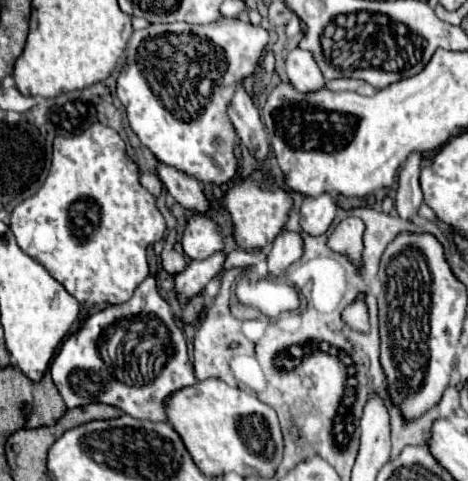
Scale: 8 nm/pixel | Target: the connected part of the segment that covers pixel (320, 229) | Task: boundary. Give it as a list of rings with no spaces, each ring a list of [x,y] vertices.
[[[330,192],[320,196],[304,196],[300,208],[300,226],[304,232],[318,236],[326,234],[334,216],[336,216],[336,202]]]

